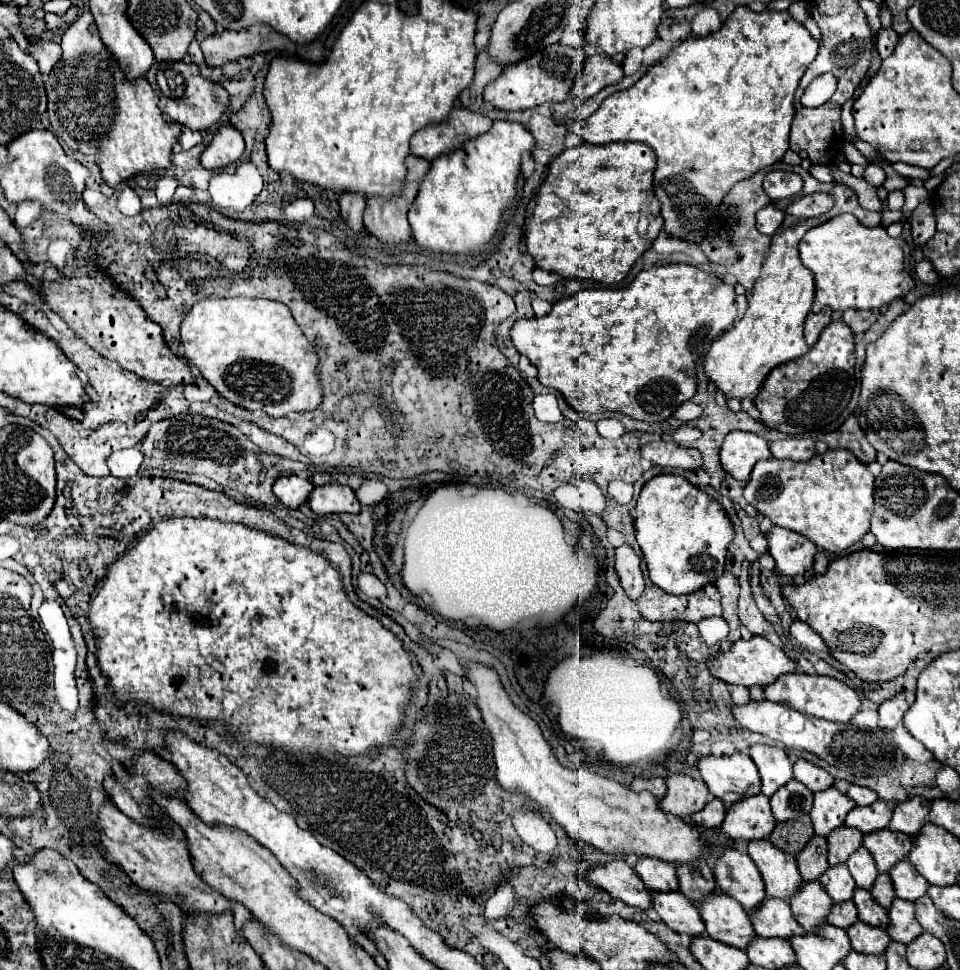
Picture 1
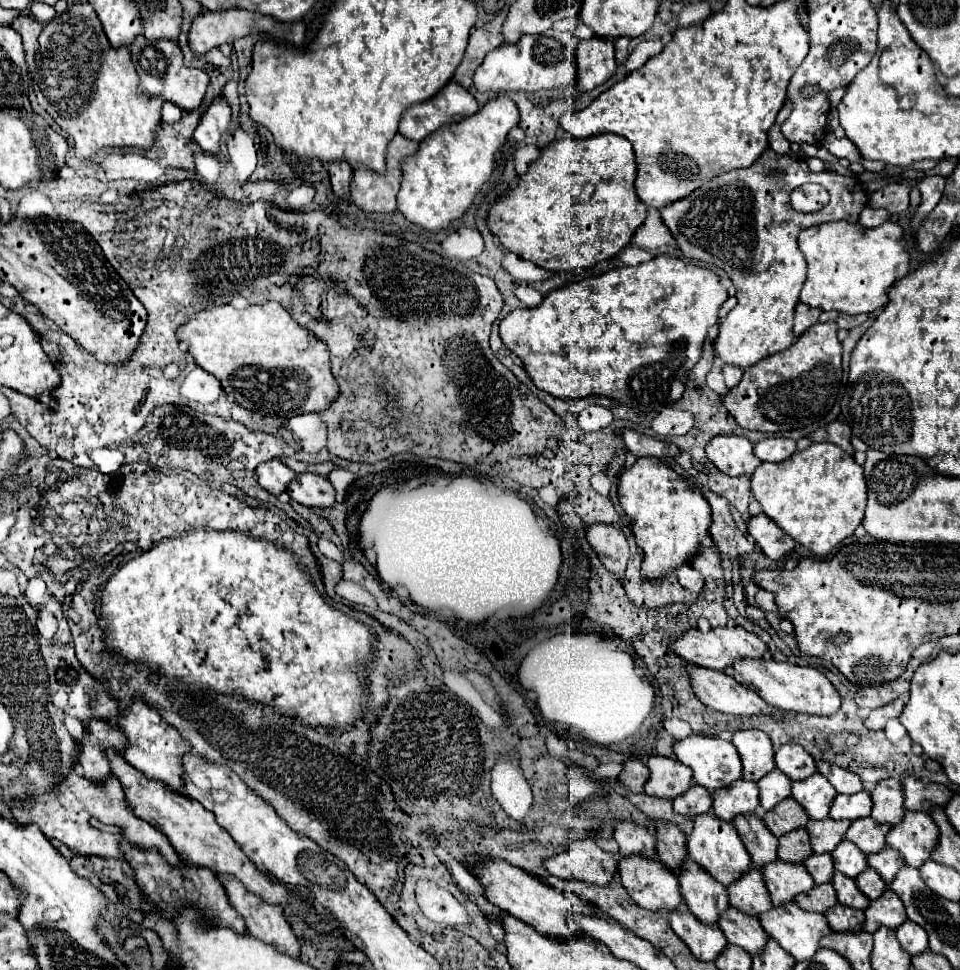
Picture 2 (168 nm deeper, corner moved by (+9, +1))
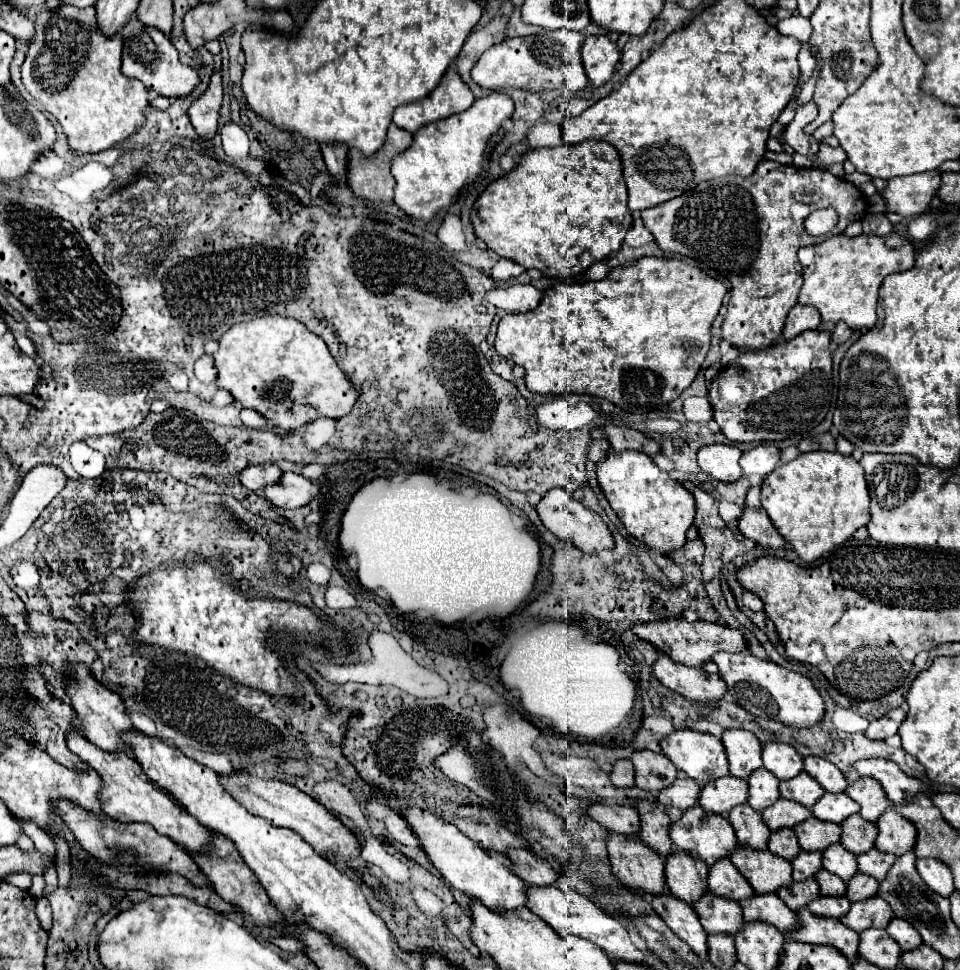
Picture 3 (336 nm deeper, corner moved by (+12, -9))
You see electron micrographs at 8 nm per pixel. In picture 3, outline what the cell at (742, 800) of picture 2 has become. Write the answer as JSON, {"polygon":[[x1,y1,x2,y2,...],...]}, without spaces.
{"polygon":[[726,776,724,780,716,780,716,784,706,784,700,792,698,802,706,812,724,816,732,808,748,802,748,784,746,780]]}

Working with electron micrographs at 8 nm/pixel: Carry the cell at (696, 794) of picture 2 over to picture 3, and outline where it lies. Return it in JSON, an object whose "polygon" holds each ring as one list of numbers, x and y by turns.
{"polygon":[[680,776,676,784,672,784,672,788,664,788,664,792,658,792,658,802,664,808,678,808,686,812,692,806,696,806,698,796,700,796,700,786,694,780]]}

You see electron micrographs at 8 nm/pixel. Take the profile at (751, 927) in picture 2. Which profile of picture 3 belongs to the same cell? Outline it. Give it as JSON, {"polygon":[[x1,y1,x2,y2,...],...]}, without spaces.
{"polygon":[[708,892,708,896,700,900,700,906,694,906,694,910,708,934,736,936,744,926,740,904,712,896,712,892]]}

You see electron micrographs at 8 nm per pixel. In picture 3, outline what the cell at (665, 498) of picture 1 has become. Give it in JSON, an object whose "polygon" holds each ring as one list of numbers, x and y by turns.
{"polygon":[[610,452,596,464,596,476,610,502,610,508,622,520,628,534,636,536,648,550,668,554,686,544,686,534,696,516,694,496,682,484,662,472,650,456,642,452]]}

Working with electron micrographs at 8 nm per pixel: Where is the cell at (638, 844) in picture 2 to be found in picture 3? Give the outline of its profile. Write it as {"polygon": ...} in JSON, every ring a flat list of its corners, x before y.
{"polygon":[[592,804,588,808,588,814,610,834,624,834,628,838,640,834,640,818,634,808,618,804]]}

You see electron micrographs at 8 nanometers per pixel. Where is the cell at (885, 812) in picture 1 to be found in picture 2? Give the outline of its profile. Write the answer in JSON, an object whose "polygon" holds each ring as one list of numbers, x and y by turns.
{"polygon":[[863,790,859,794,837,794,835,800,831,802,831,810,829,816,833,820,857,820,857,818,865,818,871,814,871,798,869,794]]}

